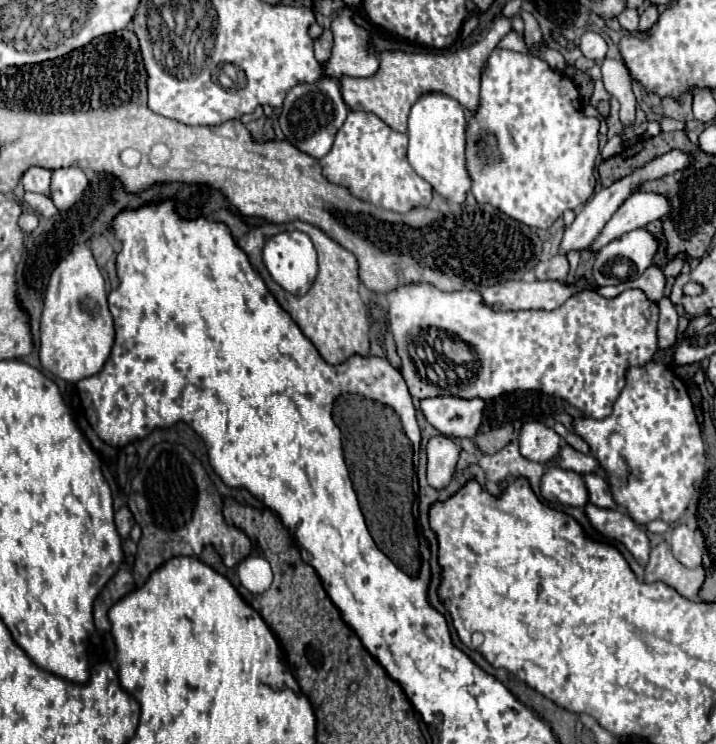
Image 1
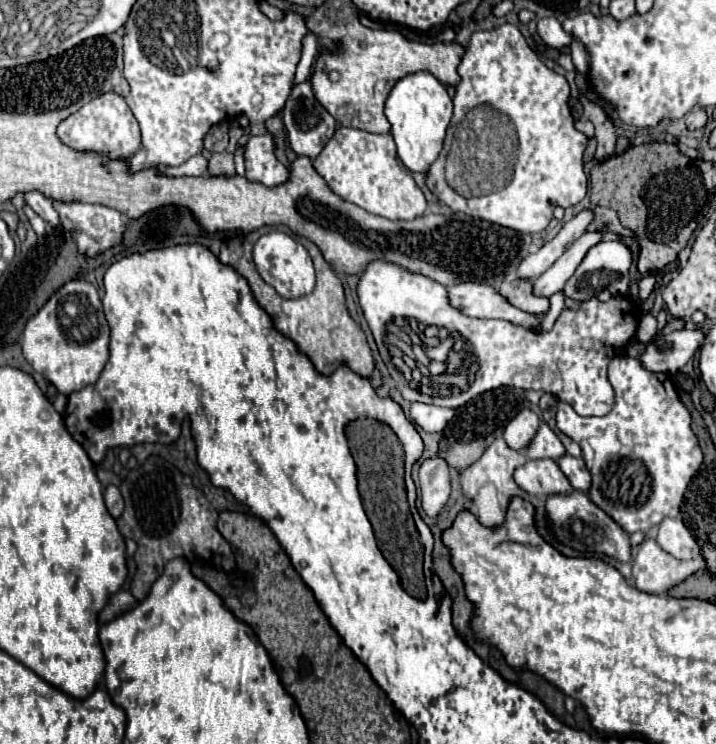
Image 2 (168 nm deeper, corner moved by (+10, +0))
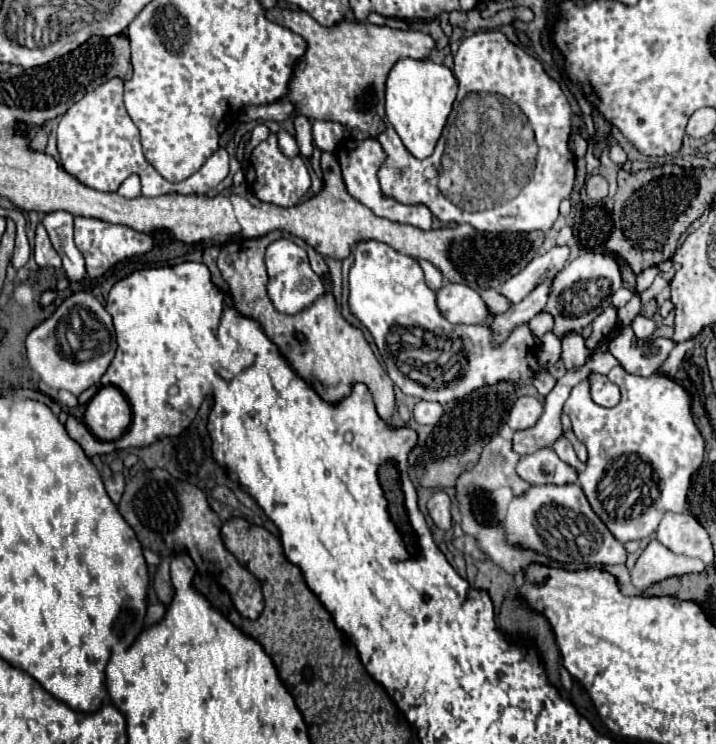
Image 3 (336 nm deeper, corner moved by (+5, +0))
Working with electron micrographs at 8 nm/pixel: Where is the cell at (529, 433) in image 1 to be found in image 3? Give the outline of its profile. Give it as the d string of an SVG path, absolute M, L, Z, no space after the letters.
M521 396L515 400L507 424L511 430L527 430L537 424L537 420L541 418L541 412L543 412L543 406L535 396Z

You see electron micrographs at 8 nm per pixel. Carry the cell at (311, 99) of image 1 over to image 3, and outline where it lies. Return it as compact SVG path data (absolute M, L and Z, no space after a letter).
M315 120L311 130L313 130L313 142L315 142L315 146L319 150L325 150L325 152L333 152L335 146L343 138L343 126L337 124L337 122Z

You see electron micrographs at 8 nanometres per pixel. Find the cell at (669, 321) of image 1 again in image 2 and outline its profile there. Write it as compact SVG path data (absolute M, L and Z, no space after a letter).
M646 314L636 328L636 340L642 344L648 344L656 334L656 318L652 314Z

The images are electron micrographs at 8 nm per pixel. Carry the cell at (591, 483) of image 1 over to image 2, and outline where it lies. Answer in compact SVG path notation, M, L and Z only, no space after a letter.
M564 454L562 458L558 458L558 466L562 466L562 472L566 474L566 478L572 482L572 486L576 490L588 492L590 488L590 472L584 464L584 458L574 458L570 454Z

